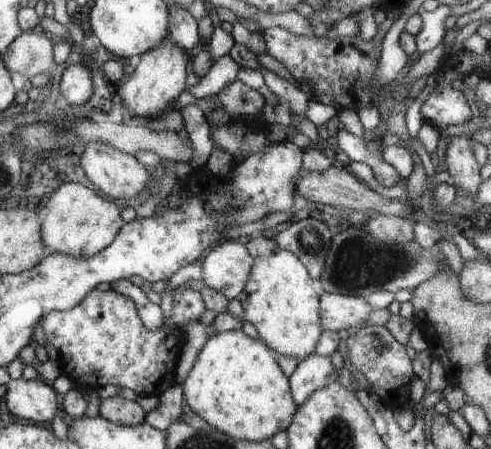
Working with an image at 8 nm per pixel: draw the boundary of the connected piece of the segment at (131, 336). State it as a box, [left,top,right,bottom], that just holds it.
[35,287,206,397]

